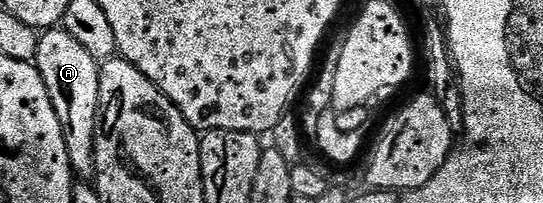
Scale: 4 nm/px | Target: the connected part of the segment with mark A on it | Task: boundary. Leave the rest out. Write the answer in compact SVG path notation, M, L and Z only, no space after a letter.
M53 27L40 37L34 64L42 75L42 83L46 83L46 91L54 103L54 111L64 128L66 151L72 164L73 174L80 176L81 173L84 176L81 178L91 178L96 171L96 134L102 116L100 103L101 62L92 57L90 51L86 51L86 47L82 47L82 43L78 43L78 39L74 39L74 35L70 35L62 27Z

